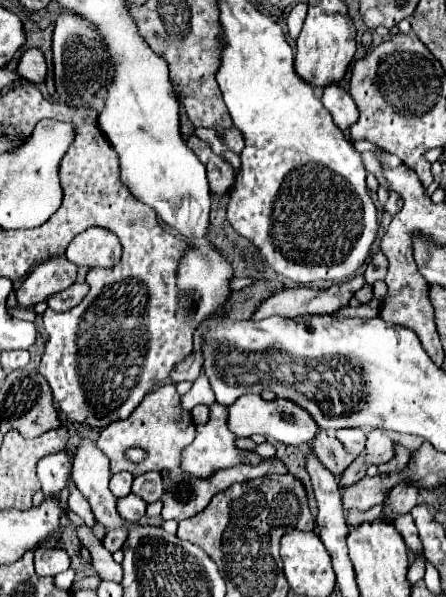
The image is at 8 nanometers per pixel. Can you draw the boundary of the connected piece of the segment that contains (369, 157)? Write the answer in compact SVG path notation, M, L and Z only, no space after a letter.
M366 151L366 152L363 152L361 155L362 155L366 170L370 173L375 174L375 176L379 181L379 184L382 185L388 192L391 192L391 189L387 181L384 179L384 176L382 175L380 163L378 162L374 153L371 151Z

